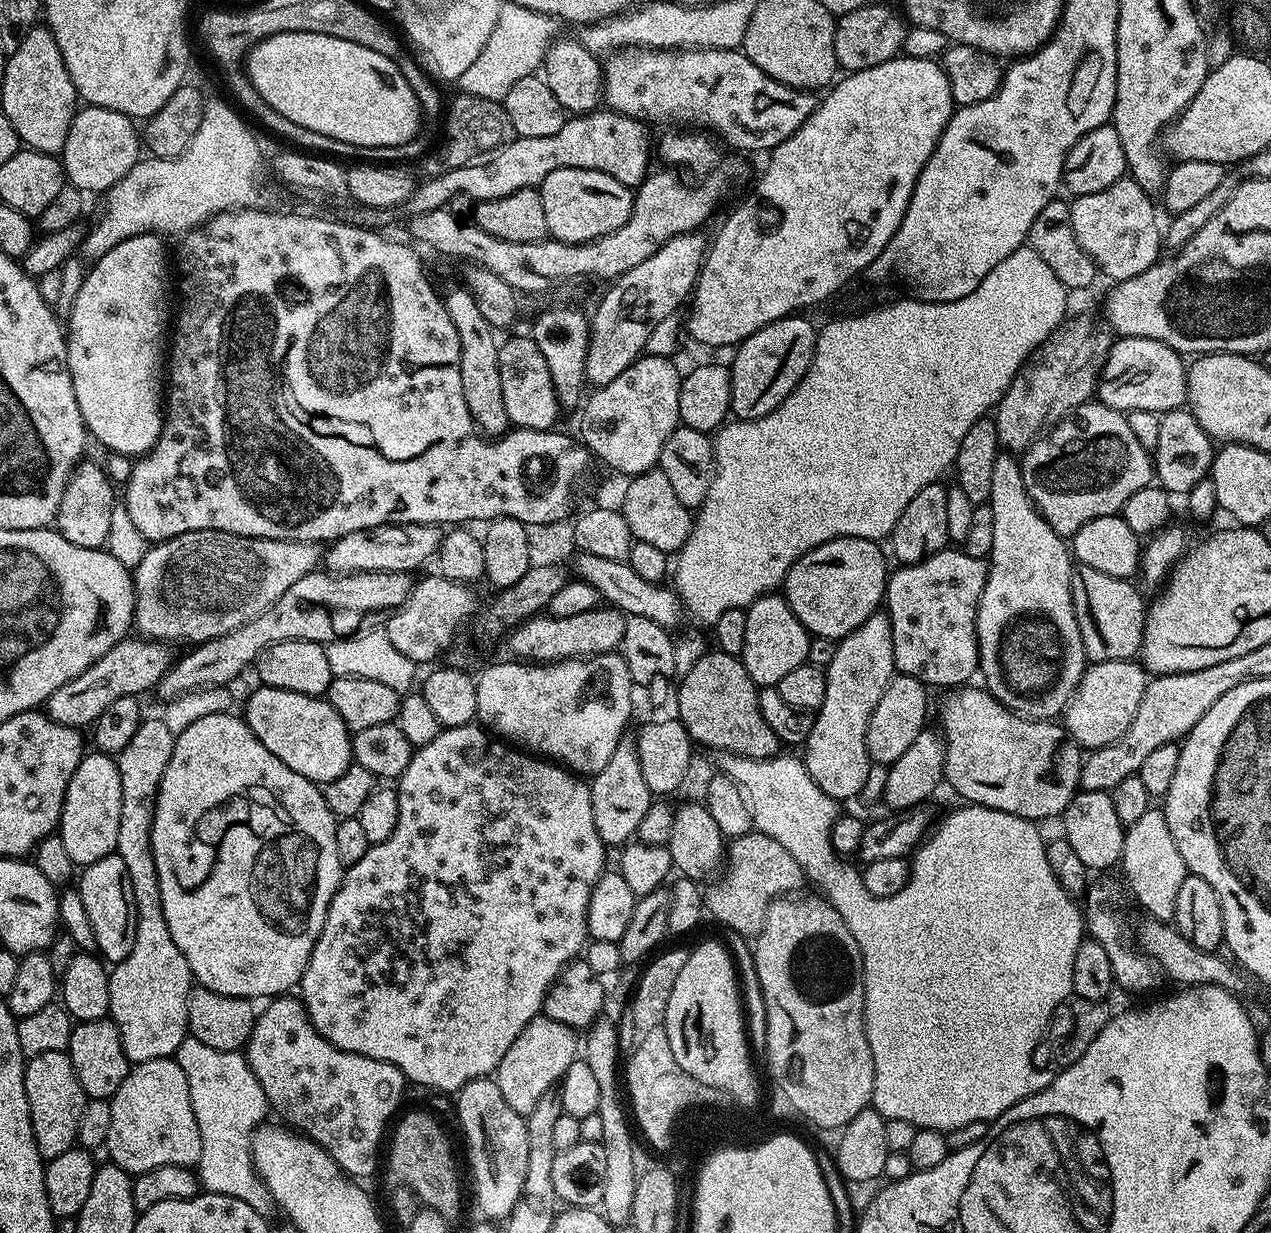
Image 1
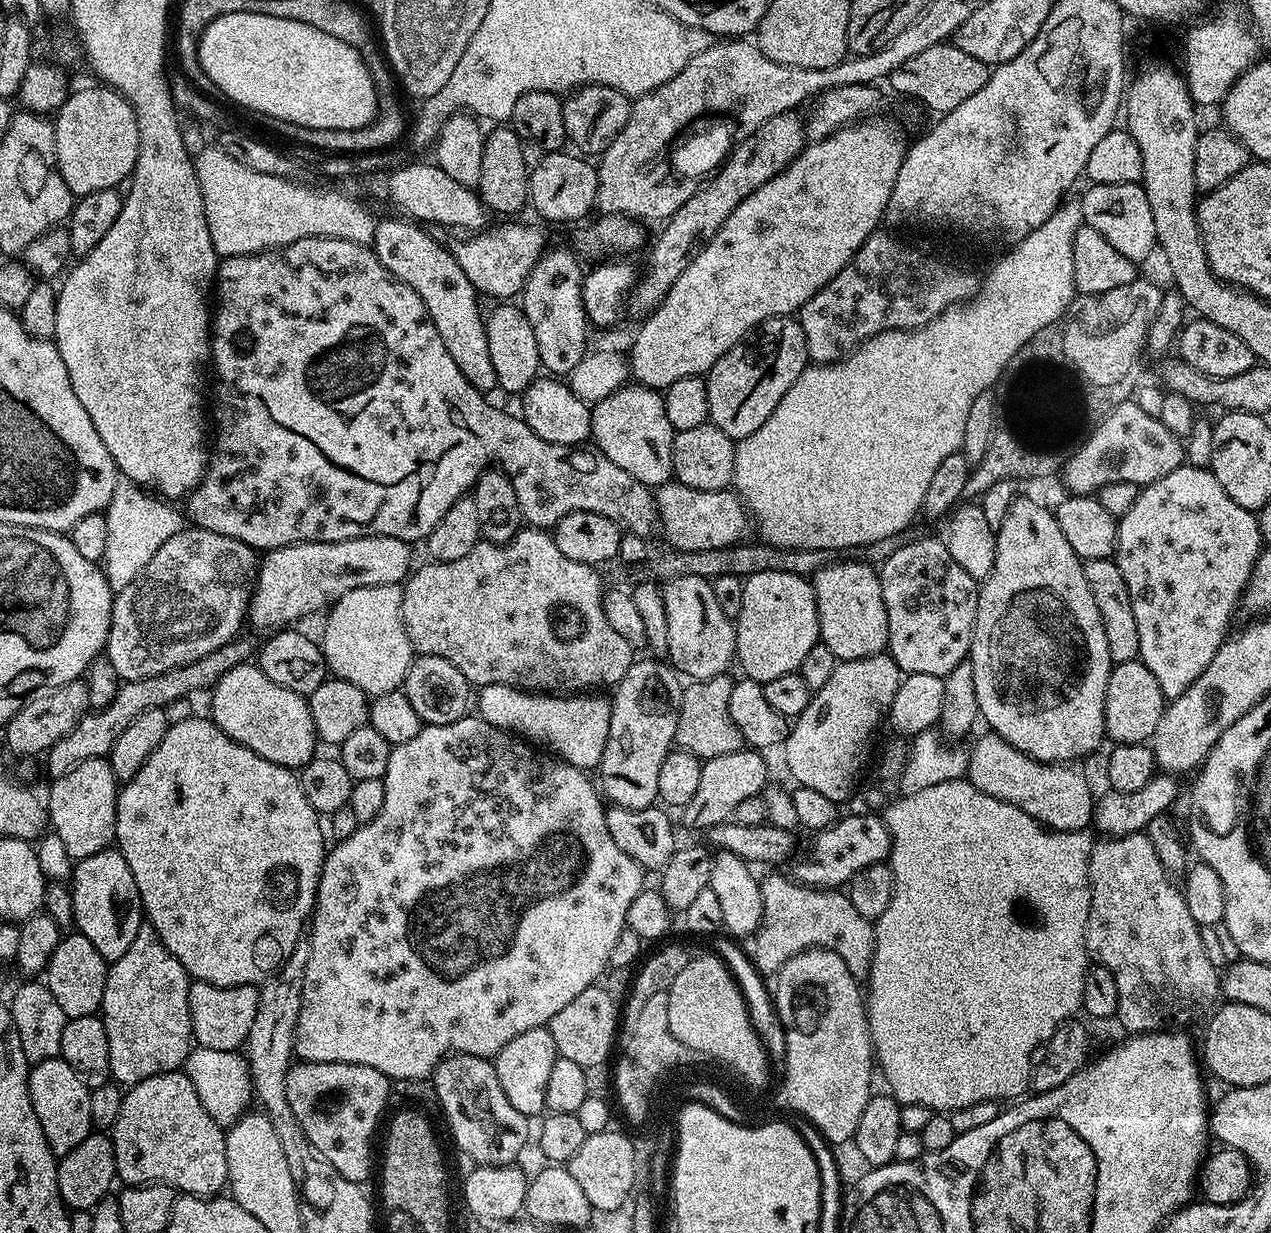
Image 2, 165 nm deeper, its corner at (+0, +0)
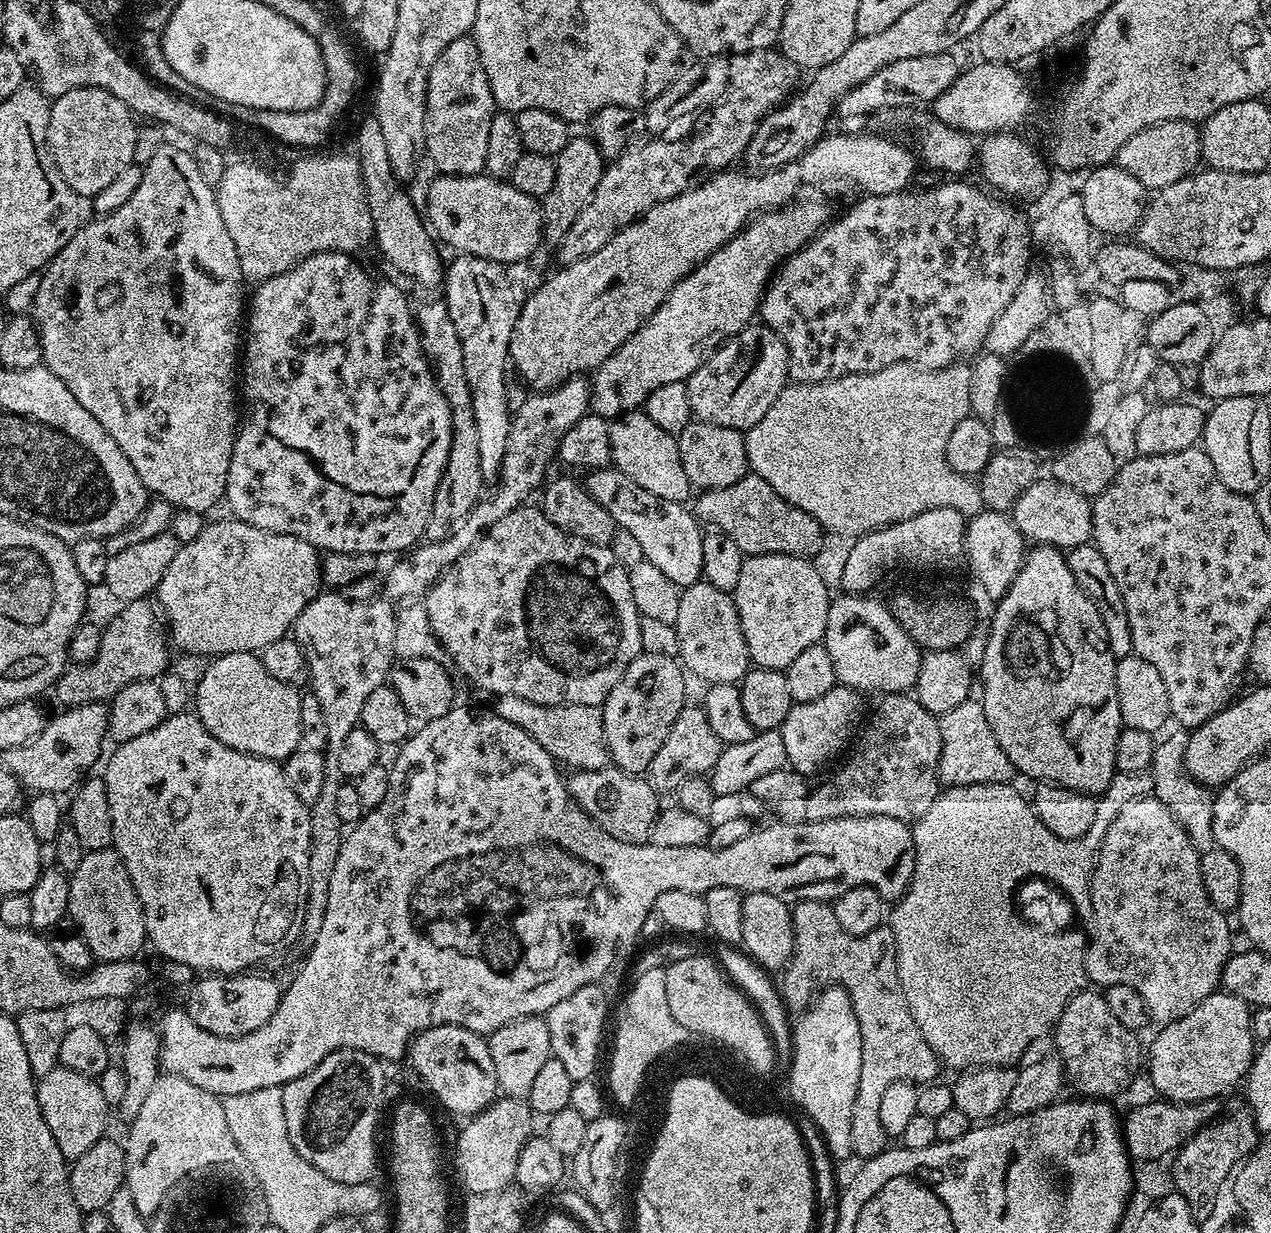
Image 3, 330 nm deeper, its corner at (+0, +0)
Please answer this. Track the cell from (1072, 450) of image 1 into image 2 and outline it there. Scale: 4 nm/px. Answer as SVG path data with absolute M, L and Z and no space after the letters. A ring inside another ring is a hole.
M1129 399L1092 429L1084 443L1065 461L1062 475L1069 493L1091 496L1114 482L1149 484L1170 474L1170 470L1178 470L1184 463L1185 441L1166 430L1160 417L1146 414L1146 410Z

